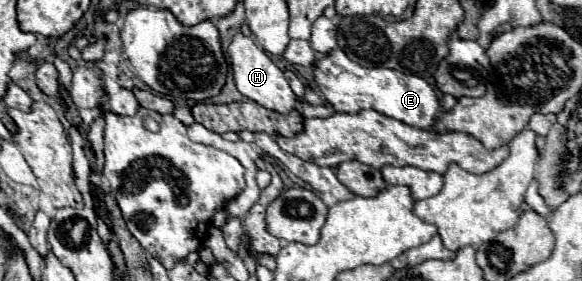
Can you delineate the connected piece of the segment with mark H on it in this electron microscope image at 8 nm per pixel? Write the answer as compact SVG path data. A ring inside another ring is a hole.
M237 33L229 45L229 57L231 57L235 85L247 99L277 113L291 113L293 109L297 109L299 105L297 95L291 91L287 79L283 77L283 71L269 59L269 55L255 43L253 37L245 37L243 33Z

